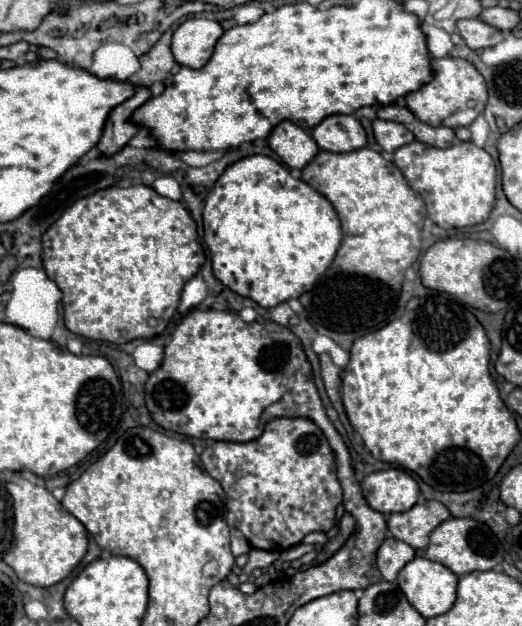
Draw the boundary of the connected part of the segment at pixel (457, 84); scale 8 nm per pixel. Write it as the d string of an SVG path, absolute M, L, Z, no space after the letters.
M442 57L442 59L432 59L432 81L422 85L418 91L412 91L406 95L406 107L420 119L422 123L428 125L446 125L446 127L468 127L486 107L486 97L488 89L484 83L484 77L476 71L476 67L458 57Z

